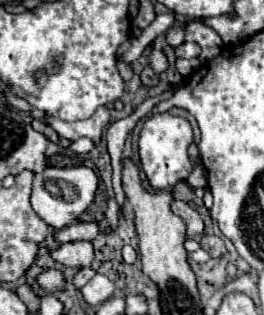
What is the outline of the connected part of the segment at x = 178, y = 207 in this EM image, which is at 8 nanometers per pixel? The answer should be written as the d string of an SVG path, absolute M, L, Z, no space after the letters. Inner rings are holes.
M174 200L174 202L172 202L172 210L186 222L186 228L188 228L188 236L190 236L190 238L202 236L202 232L204 232L204 222L202 222L200 214L198 214L194 208L190 208L190 206L188 206L186 202L182 202L182 200Z

